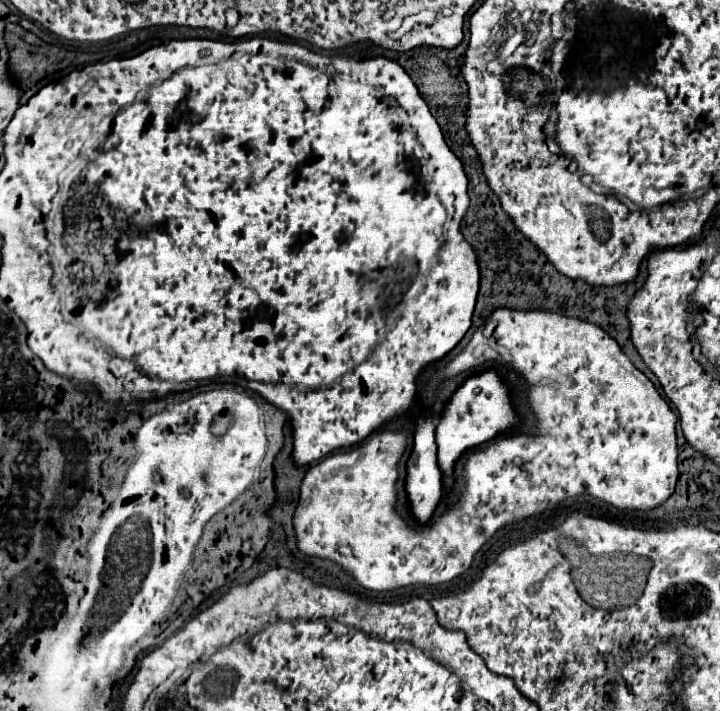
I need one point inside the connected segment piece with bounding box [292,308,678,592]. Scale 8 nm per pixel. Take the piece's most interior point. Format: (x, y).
(603, 429)

